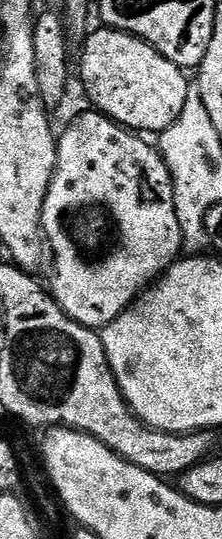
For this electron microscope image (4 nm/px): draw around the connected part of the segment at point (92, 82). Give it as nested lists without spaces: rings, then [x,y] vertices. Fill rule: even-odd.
[[[98,27],[92,33],[81,46],[82,85],[94,104],[91,106],[142,135],[157,135],[172,127],[180,119],[180,111],[184,111],[184,103],[192,92],[191,82],[190,85],[186,82],[187,74],[182,68],[131,33],[105,27]]]

